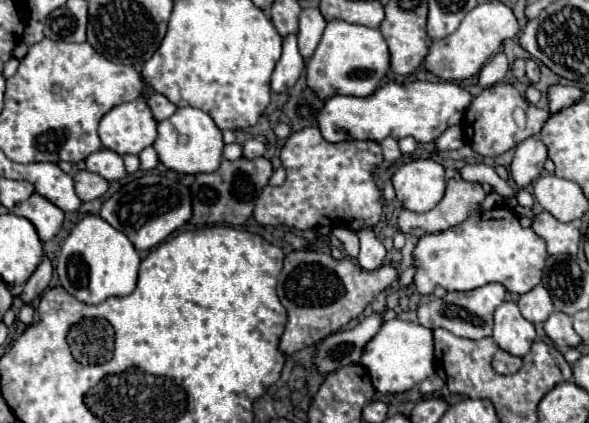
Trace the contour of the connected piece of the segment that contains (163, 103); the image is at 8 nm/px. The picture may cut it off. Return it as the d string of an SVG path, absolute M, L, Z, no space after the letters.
M151 93L149 105L151 105L153 117L155 117L157 121L163 121L163 119L171 117L171 115L177 111L177 105L169 103L169 99L165 99L165 95L157 95L157 93Z

